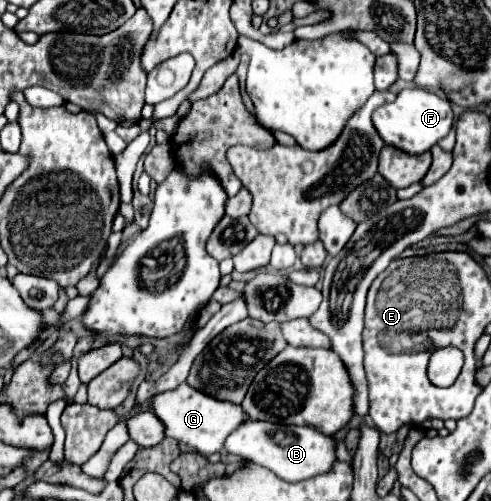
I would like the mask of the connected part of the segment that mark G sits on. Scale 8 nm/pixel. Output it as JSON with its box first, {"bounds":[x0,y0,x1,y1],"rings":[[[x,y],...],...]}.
{"bounds":[152,384,248,456],"rings":[[[180,384],[176,390],[168,390],[154,396],[152,410],[166,424],[166,436],[186,444],[190,450],[196,450],[204,456],[220,452],[224,448],[228,434],[234,432],[238,424],[248,420],[242,406],[226,400],[216,400],[214,396],[204,394],[188,384]]]}

